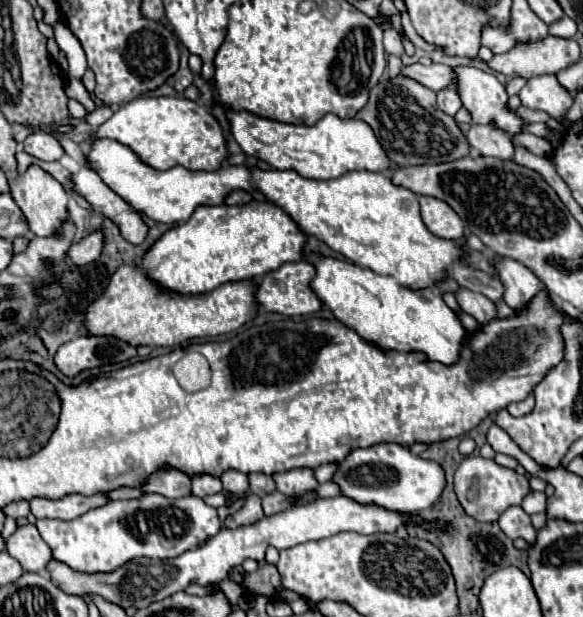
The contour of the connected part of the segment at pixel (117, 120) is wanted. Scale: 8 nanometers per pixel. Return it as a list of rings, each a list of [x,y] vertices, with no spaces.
[[[178,96],[136,98],[134,102],[120,106],[94,136],[118,140],[156,170],[168,170],[176,164],[188,170],[218,170],[228,158],[226,140],[218,120],[202,104]]]

